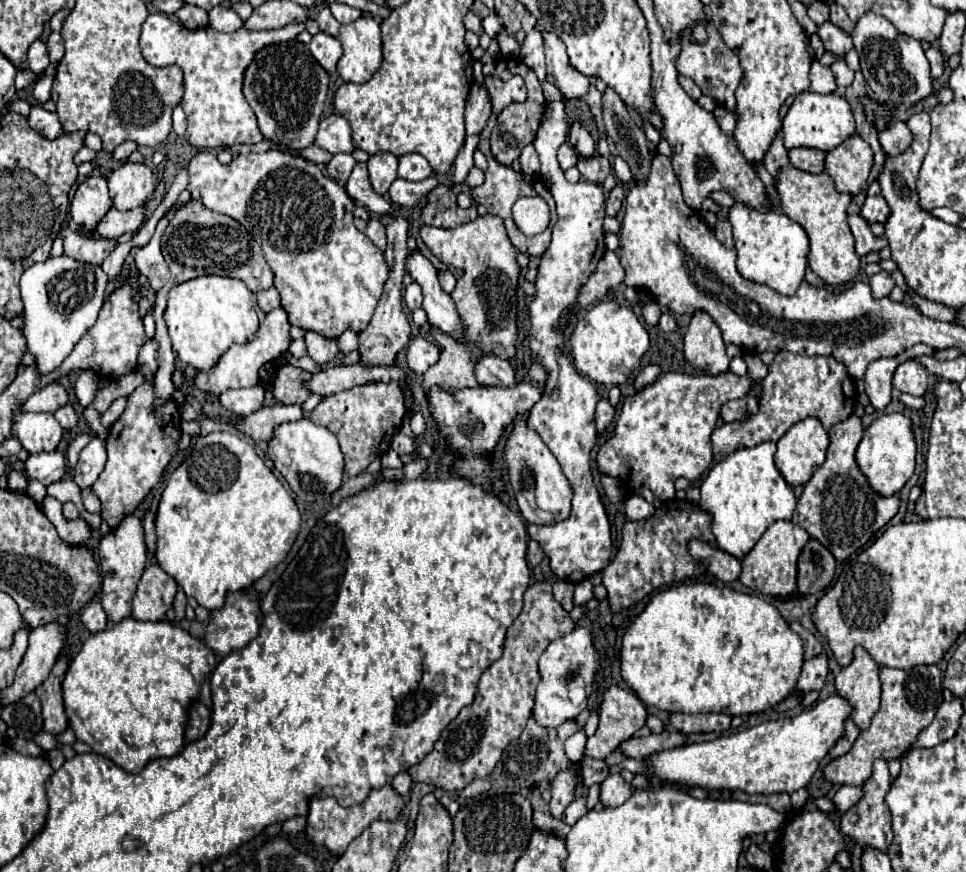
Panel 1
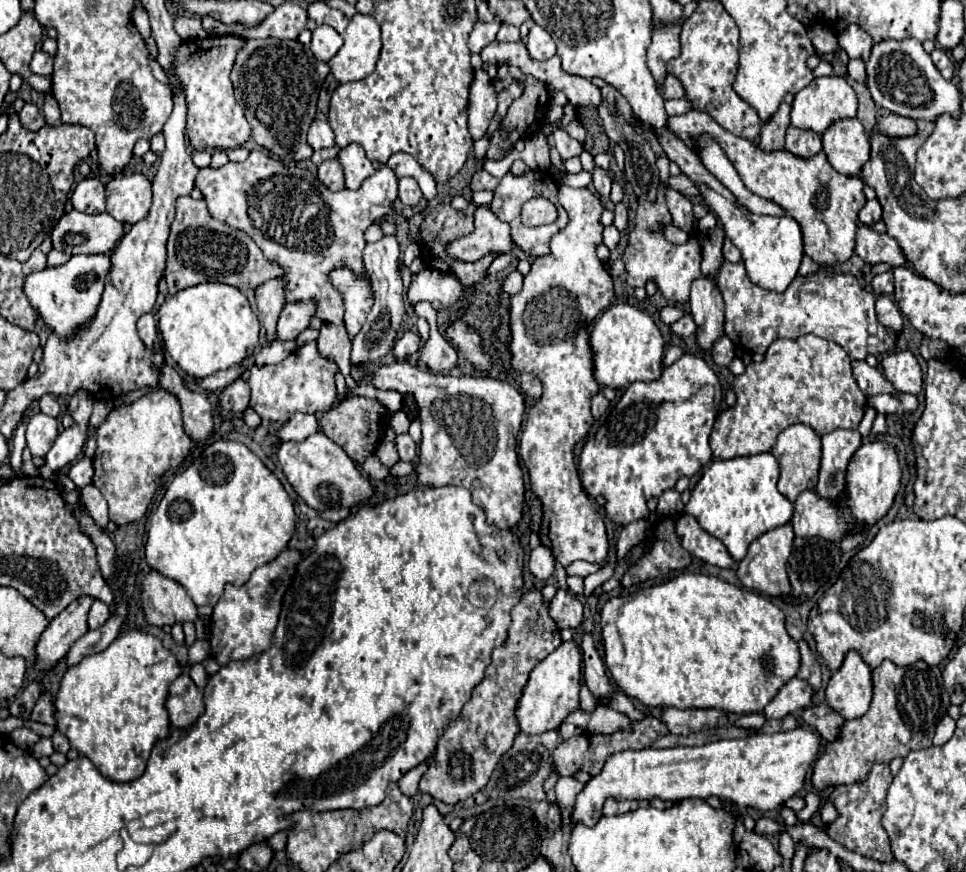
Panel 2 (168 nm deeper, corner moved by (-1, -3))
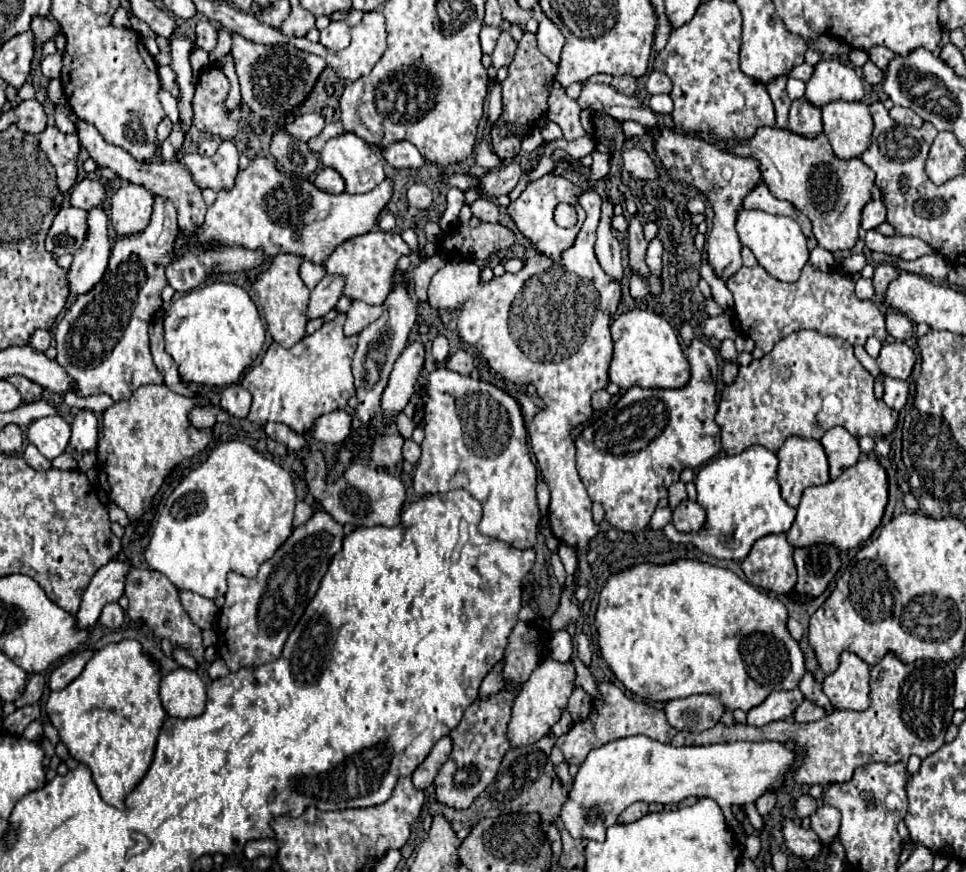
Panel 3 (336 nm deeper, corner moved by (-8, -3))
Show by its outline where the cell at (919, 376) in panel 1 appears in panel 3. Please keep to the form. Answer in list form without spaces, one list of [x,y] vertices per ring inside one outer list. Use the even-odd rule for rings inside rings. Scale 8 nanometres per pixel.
[[[893,342],[893,344],[883,344],[877,364],[885,376],[897,378],[897,380],[907,380],[913,372],[913,366],[917,362],[915,352],[903,344],[903,342]]]

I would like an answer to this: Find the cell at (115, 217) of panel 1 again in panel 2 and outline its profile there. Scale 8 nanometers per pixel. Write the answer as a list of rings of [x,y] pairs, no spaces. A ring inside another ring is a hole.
[[[70,210],[52,230],[52,246],[66,254],[106,254],[122,234],[124,224],[106,212],[84,214]]]

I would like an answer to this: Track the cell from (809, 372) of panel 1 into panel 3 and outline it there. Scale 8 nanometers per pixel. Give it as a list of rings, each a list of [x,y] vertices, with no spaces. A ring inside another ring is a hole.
[[[799,330],[777,342],[773,350],[765,354],[761,360],[753,360],[749,366],[739,368],[735,384],[723,388],[715,420],[721,428],[723,452],[727,456],[733,456],[741,454],[751,446],[763,446],[777,454],[777,450],[789,436],[805,436],[819,440],[833,426],[843,426],[855,438],[887,436],[897,424],[897,412],[875,398],[873,376],[853,356],[851,344],[847,344],[843,338],[823,336],[817,330]],[[827,396],[835,396],[839,400],[839,408],[835,412],[825,410],[823,404]]]

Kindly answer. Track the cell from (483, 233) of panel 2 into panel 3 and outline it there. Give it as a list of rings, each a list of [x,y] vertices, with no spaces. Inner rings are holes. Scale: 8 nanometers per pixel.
[[[479,198],[471,204],[471,212],[477,214],[479,220],[483,222],[491,222],[491,224],[497,224],[499,222],[499,208],[495,202],[491,202],[489,198]]]

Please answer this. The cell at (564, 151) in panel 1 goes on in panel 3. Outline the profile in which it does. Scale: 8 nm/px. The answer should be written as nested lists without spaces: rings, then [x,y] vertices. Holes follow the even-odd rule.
[[[551,84],[551,96],[549,96],[549,118],[559,124],[559,128],[563,130],[563,138],[565,140],[577,140],[577,138],[583,138],[585,132],[583,132],[583,126],[579,122],[579,104],[577,100],[571,100],[567,98],[565,90],[559,88],[559,84]]]

